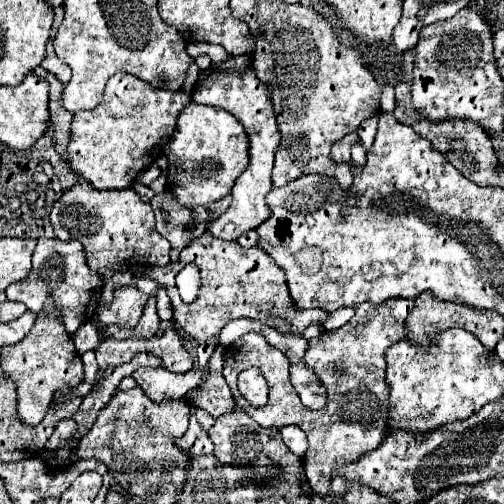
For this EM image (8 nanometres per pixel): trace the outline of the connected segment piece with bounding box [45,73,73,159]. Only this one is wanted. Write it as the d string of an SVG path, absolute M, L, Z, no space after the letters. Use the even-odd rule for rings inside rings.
M47 73L45 81L49 83L49 111L51 111L51 131L55 137L55 149L57 153L67 159L67 143L69 143L69 125L73 119L73 113L63 107L63 85L55 79L55 75Z

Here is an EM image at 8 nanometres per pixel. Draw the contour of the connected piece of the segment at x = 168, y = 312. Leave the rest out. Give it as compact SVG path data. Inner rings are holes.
M163 287L159 291L161 293L157 293L157 313L159 313L161 321L171 321L173 319L173 309L171 309L169 297L167 297L167 293L165 293Z

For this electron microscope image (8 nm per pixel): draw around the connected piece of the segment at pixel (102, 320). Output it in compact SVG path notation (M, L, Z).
M135 283L117 287L113 291L113 301L97 305L97 321L101 327L117 325L117 327L135 327L143 315L143 307L149 295L141 293Z

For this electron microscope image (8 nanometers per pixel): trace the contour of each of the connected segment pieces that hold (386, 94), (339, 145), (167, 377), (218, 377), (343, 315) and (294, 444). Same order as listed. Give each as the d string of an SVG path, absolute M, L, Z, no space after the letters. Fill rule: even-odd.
M387 85L381 95L381 111L393 111L393 109L395 109L395 95L393 95L393 87Z
M349 133L341 141L337 141L333 145L333 161L337 161L337 163L349 161L349 151L355 145L355 141L357 141L357 133Z
M157 367L137 369L131 377L153 403L161 403L165 399L183 399L185 393L201 381L201 371L191 369L187 373L171 373L165 367Z
M217 345L211 359L209 359L209 379L203 385L201 391L195 393L193 403L201 409L205 409L211 417L219 417L221 413L229 413L235 407L235 401L231 397L231 391L223 377L223 355L225 347Z
M343 307L343 309L337 309L337 311L333 311L333 313L329 313L329 317L327 317L327 321L323 323L323 327L327 329L327 331L333 331L333 329L339 329L339 327L343 327L351 317L355 315L355 309L353 307Z
M287 425L287 427L281 427L279 431L281 431L281 435L283 435L285 445L287 445L295 455L303 457L305 451L307 451L305 431L303 431L301 427L297 427L297 425Z

